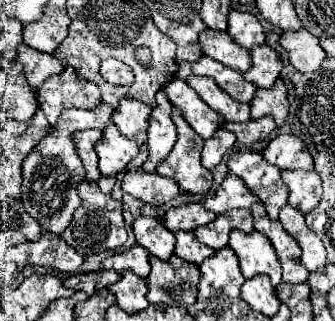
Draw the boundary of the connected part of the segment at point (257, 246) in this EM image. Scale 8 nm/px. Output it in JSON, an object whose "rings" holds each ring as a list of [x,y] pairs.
{"rings":[[[242,230],[230,232],[228,246],[234,250],[240,262],[240,270],[244,278],[252,278],[256,274],[268,274],[274,284],[280,284],[282,270],[280,260],[276,258],[276,248],[268,238],[260,232],[246,234]]]}

